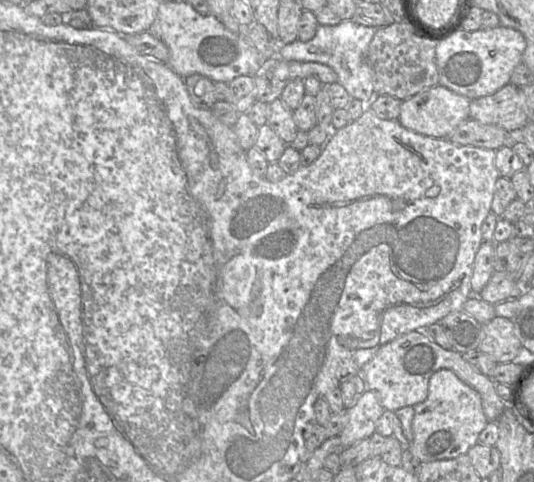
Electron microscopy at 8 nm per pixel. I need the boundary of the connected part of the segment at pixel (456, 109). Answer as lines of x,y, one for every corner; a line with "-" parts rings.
437,84
403,100
398,121
403,127
416,133
433,138
449,138
462,122
470,119
470,101
469,98

